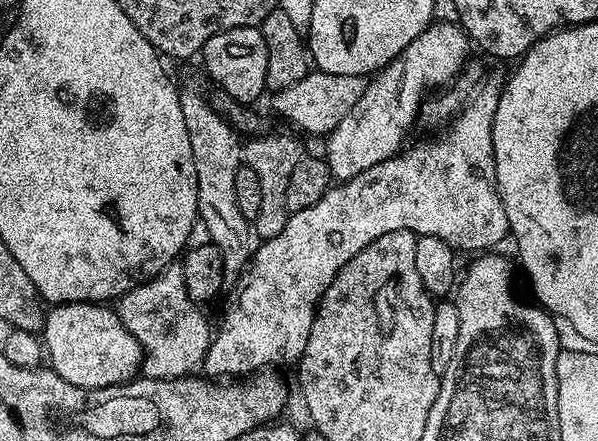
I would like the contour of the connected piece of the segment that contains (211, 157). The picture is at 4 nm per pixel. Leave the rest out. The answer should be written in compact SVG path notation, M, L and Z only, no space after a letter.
M184 87L179 93L179 101L181 114L185 114L185 130L189 130L191 135L193 166L197 174L199 219L205 222L211 243L217 246L217 250L221 250L224 277L234 282L250 264L257 247L252 225L237 206L234 179L241 165L241 136L231 121L222 116L214 103L210 99L206 100L197 89Z

